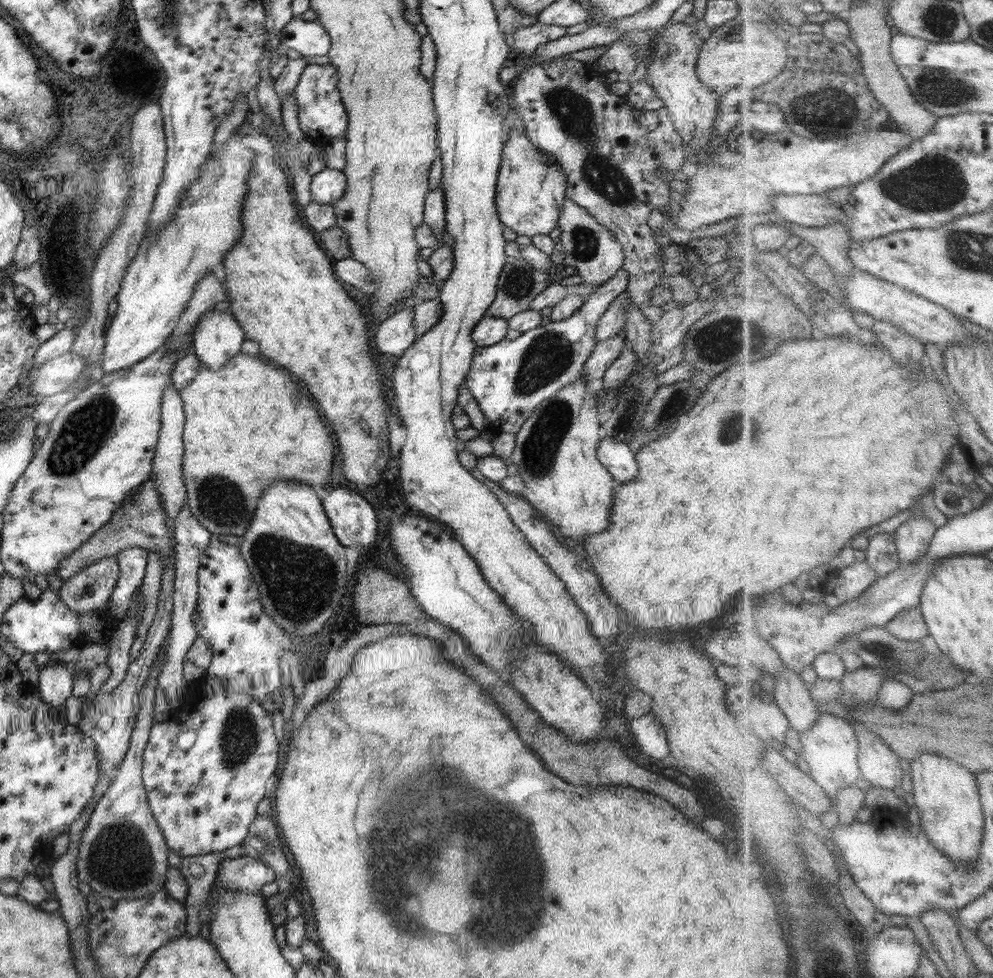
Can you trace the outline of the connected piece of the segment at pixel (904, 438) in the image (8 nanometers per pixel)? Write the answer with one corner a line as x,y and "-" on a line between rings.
827,337
826,339
813,339
805,340
804,342
788,341
782,345
782,350
774,352
772,358
766,358
766,360
760,360
756,362
738,362
738,434
730,436
726,434
722,428
722,424
708,424
706,420
706,394
708,394
708,387
706,387
700,395
700,398
690,407
682,416
679,416
672,424
671,430
664,436
650,442
648,445
644,445
641,449
635,452
635,459
639,466
639,473
636,478
630,479
630,482
617,484
613,499
611,500
609,525
601,531
594,534
587,534
583,538
583,550
585,550
587,560
592,564
593,574
596,574
600,578
600,584
602,584
603,590
607,593
607,596
614,602
621,611
630,612
630,616
634,616
632,620
638,624
639,630
648,632
654,630
654,632
680,632
684,628
694,628
702,622
708,622
708,620
714,620
716,616
720,616
724,610
726,610
726,604
730,604
734,598
738,596
756,596
756,594
775,594
779,592
784,586
793,584
804,574
822,573
828,567
829,562
836,560
838,554
848,547
856,534
862,534
862,530
875,527
877,524
882,524
894,516
898,516
901,512
908,510
908,508
914,508
915,504
929,491
932,492
932,484
934,484
934,478
938,474
943,474
945,466
949,463
951,448
956,445
962,445
960,434
960,424
955,419
955,410
964,403
962,400
955,396
949,386
940,383
937,380
937,376
933,374
933,371
927,366
916,367
916,369
906,369
906,367
900,367
898,361
890,355
890,352
883,346
866,346
859,343
858,337
852,337
850,339
845,337

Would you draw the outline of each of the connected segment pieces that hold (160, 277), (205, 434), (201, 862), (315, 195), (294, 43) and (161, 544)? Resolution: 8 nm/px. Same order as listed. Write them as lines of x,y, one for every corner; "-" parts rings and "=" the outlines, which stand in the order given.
232,135
217,155
208,155
199,170
199,177
185,190
174,209
173,217
157,231
146,235
140,243
138,252
127,266
120,291
115,296
118,310
106,326
104,352
101,368
104,374
126,370
144,358
154,354
170,340
180,316
194,295
194,288
214,268
225,260
229,250
242,236
242,207
247,195
247,180
253,168
256,151
243,145
242,136
=
238,352
232,357
222,369
218,371
210,371
206,365
200,364
198,375
194,380
190,381
188,386
185,386
179,391
183,400
183,411
185,412
183,438
183,459
182,470
183,479
186,481
187,488
187,504
192,511
192,514
200,521
200,524
207,528
214,536
222,534
234,534
234,536
243,536
250,521
253,519
254,511
257,507
258,499
262,496
262,492
278,480
298,480
302,484
307,484
312,488
322,491
328,488
328,481
332,476
332,462
334,462
334,440
326,428
326,424
320,418
320,410
316,408
316,402
312,400
308,389
299,380
296,380
289,372
284,369
273,366
260,356
248,356
=
235,846
224,852
203,854
200,856
181,857
180,872
185,878
188,894
184,900
187,912
187,936
199,936
200,925
203,920
203,910
206,908
207,898
215,883
219,862
225,858
243,856
242,846
=
326,167
312,176
309,189
314,202
332,205
344,196
346,187
346,175
341,170
=
294,17
285,24
281,34
282,45
294,48
306,58
326,56
331,49
329,34
316,20
306,21
300,17
=
152,479
144,481
137,493
123,501
121,508
115,511
114,516
98,532
95,532
77,551
69,554
69,557
61,560
56,574
62,581
81,572
87,564
94,564
104,557
114,557
123,548
137,546
147,552
157,552
161,560
167,560
167,556
173,552
175,540
167,525
167,514
161,498

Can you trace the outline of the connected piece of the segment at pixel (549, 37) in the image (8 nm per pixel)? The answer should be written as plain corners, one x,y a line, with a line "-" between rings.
538,20
530,26
523,26
515,30
509,37
514,59
523,59
546,42
550,42
566,35
567,27
551,25

